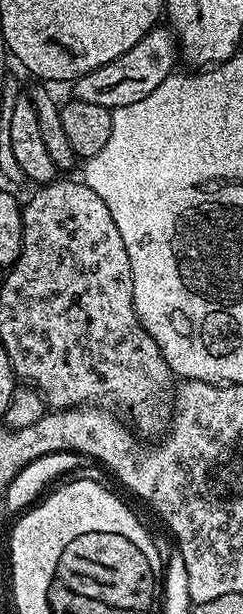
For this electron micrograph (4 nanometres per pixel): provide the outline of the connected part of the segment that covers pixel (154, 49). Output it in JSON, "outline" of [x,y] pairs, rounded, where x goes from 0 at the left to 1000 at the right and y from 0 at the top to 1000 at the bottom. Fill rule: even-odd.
{"outline":[[[654,39],[584,60],[576,72],[543,72],[543,78],[510,85],[510,91],[477,91],[477,98],[444,98],[444,104],[412,104],[412,111],[379,111],[379,117],[305,129],[300,158],[346,163],[346,169],[412,169],[412,176],[444,176],[457,182],[477,176],[510,176],[510,169],[560,169],[560,163],[593,163],[609,150],[642,150],[642,143],[658,143],[671,130],[720,119],[716,99],[728,103],[737,94],[741,83],[712,47]]]}

